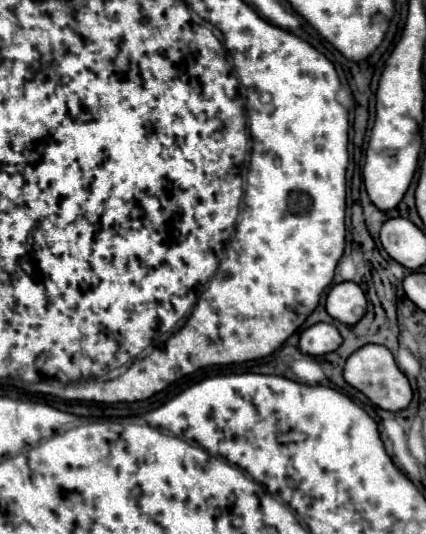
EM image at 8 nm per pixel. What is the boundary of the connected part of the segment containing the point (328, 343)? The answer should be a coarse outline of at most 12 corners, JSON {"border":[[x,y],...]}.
{"border":[[330,323],[302,331],[298,349],[306,355],[336,351],[342,335]]}

